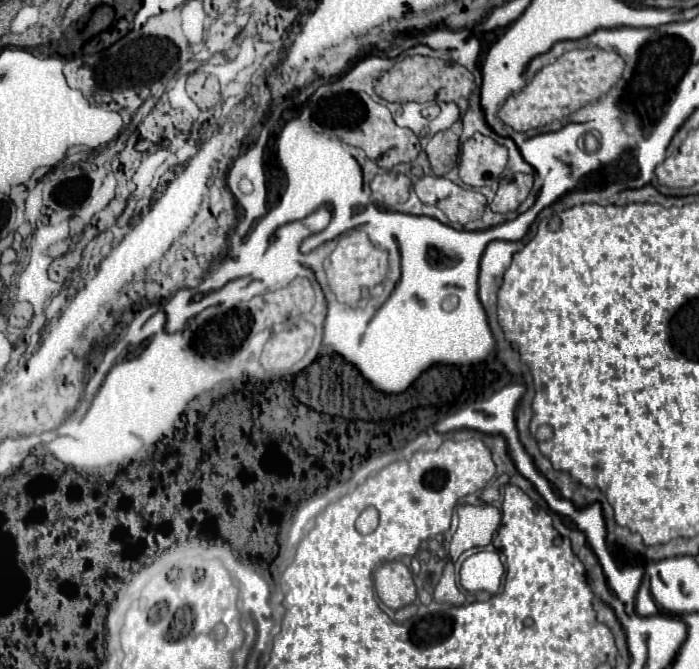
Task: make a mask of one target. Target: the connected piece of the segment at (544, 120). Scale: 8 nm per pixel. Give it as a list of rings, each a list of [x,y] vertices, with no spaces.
[[[585,48],[585,50],[571,50],[559,56],[553,64],[543,66],[533,82],[529,82],[519,94],[509,96],[507,102],[499,110],[499,120],[511,126],[515,132],[527,132],[561,120],[571,112],[577,112],[585,104],[603,96],[621,76],[623,72],[623,58],[615,52],[599,50],[599,48]]]

